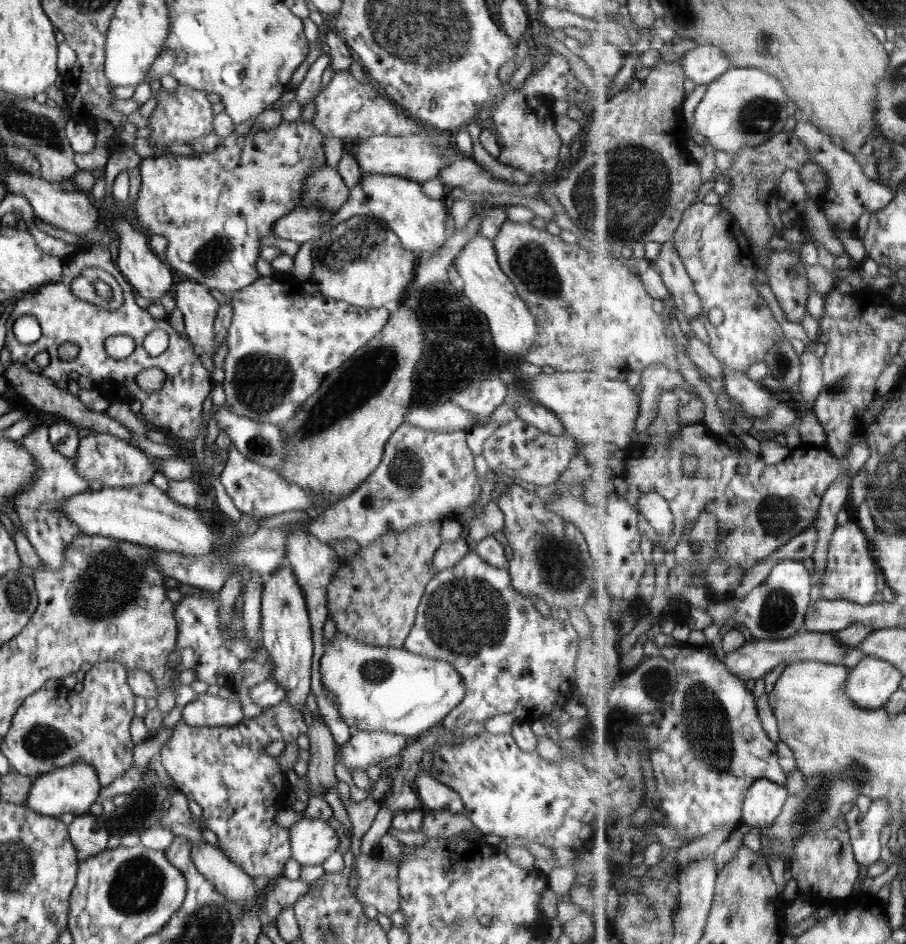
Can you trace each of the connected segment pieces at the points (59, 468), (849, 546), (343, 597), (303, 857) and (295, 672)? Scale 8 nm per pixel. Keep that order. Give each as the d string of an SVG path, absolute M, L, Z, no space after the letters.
M36 424L34 430L24 436L21 440L26 451L32 453L36 459L38 472L36 478L30 482L29 488L23 491L22 495L14 497L14 510L16 510L20 522L26 532L28 540L31 542L36 554L46 562L46 566L52 572L58 572L64 564L64 552L66 548L78 538L83 532L70 517L60 509L62 502L70 497L89 492L90 487L86 479L80 477L76 472L73 462L52 447L49 441L49 428Z
M849 521L843 525L838 524L830 546L828 573L823 580L824 598L853 600L860 604L876 602L876 596L880 592L882 568L878 568L880 564L873 554L872 540L869 539L860 523Z
M440 522L418 523L404 531L390 531L382 539L362 548L361 553L350 564L341 564L334 579L326 586L328 616L335 620L337 632L346 634L352 640L362 642L362 644L404 649L404 642L414 626L423 592L436 573L432 558L434 558L434 552L442 544L440 528L442 528Z
M306 818L289 828L291 857L301 866L323 864L336 852L340 838L324 820Z
M285 561L264 581L261 594L261 646L266 649L274 665L270 680L286 689L287 698L284 702L302 712L302 704L306 703L311 690L310 668L314 645L306 597L292 573L290 563Z

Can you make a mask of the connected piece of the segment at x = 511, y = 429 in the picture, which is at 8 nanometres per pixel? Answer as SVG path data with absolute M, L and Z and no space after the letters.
M516 418L496 427L484 442L482 456L490 471L503 472L510 478L526 480L536 486L546 486L566 477L571 458L582 450L582 446L572 435L545 433Z

